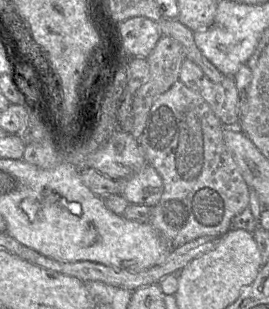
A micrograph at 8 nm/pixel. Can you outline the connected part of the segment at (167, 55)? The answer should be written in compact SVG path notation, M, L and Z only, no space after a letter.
M164 35L146 58L149 66L148 80L136 91L132 104L133 126L130 133L135 139L144 130L154 100L179 80L180 68L185 59L182 45Z

